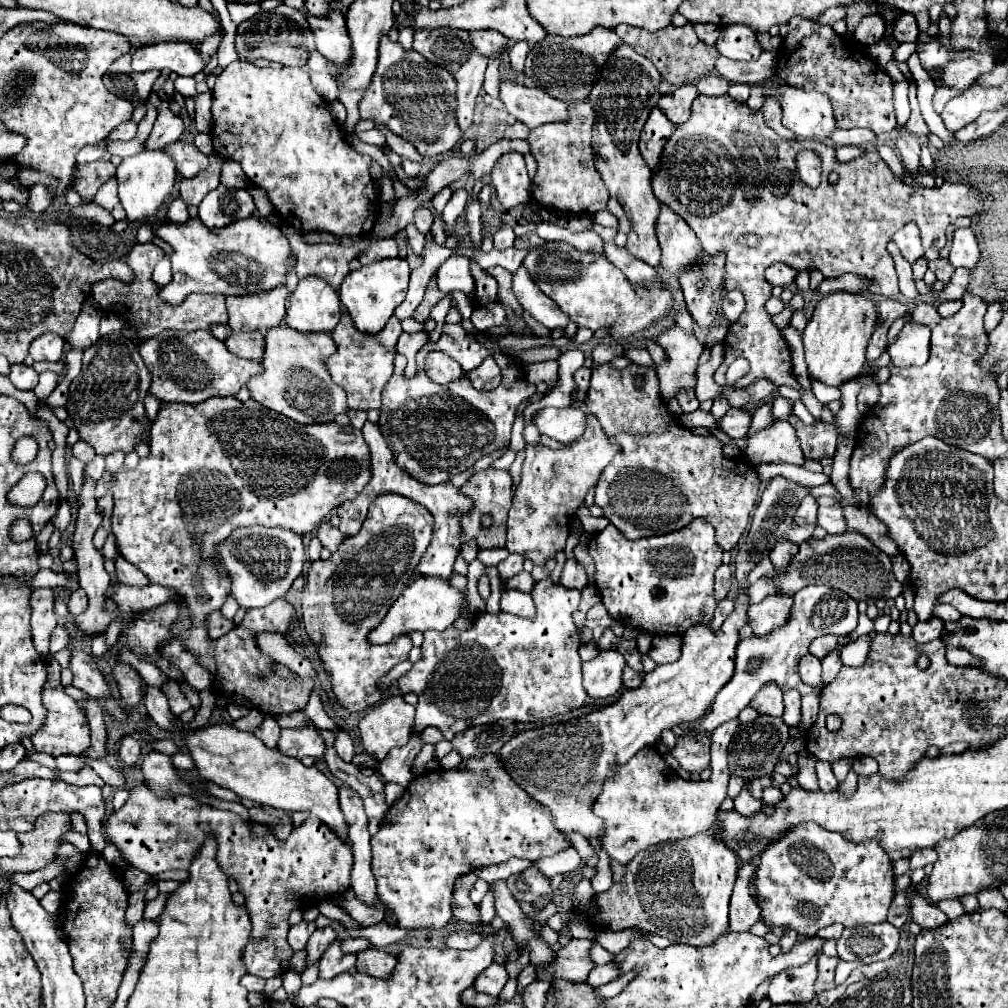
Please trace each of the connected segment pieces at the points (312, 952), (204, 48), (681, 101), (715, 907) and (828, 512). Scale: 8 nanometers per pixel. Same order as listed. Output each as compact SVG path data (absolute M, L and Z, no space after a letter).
M324 927L324 929L316 929L312 933L312 937L308 939L308 945L306 945L306 951L308 951L308 965L316 963L322 953L328 949L328 945L336 939L336 931L332 927Z
M218 32L213 36L207 38L204 42L201 43L199 46L199 50L201 52L205 52L210 56L210 61L206 64L204 71L208 73L212 69L218 66L218 59L217 59L217 50L221 41L221 34L222 32Z
M688 83L688 85L682 85L682 87L670 91L668 95L662 95L660 101L658 101L658 107L666 113L666 117L674 125L680 125L680 123L690 119L690 115L692 115L692 101L696 99L696 95L698 95L696 85Z
M708 833L694 835L682 841L658 843L656 847L640 851L628 865L614 863L612 867L614 885L592 899L590 911L584 919L588 919L590 925L596 929L606 927L612 931L622 931L626 927L640 927L648 933L668 937L674 943L686 943L694 947L710 945L712 941L728 933L728 903L736 881L736 873L738 873L736 855L728 847L724 847L722 841L718 841Z
M818 497L818 525L828 533L844 533L846 523L842 515L842 505L832 497Z

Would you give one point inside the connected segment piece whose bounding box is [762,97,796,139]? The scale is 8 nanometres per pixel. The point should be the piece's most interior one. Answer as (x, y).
(771, 110)

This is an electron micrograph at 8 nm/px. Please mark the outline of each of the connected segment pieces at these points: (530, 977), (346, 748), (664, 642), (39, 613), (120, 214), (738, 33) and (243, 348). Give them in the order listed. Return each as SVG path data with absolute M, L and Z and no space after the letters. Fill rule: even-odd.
M528 965L528 967L522 969L520 975L518 975L518 991L522 991L522 989L524 989L526 985L530 985L532 981L536 981L536 973L534 973L534 967Z
M346 731L336 733L336 743L334 743L334 747L336 747L336 753L338 753L338 757L340 757L342 761L352 763L352 757L354 757L354 745L352 745L352 739L348 737Z
M664 633L664 635L654 635L652 639L652 649L650 649L650 659L660 663L672 663L678 659L682 647L682 639L678 633Z
M36 589L30 595L30 607L32 607L32 637L34 645L40 651L42 657L48 657L48 639L50 631L56 627L56 615L54 615L54 591L52 589Z
M110 179L108 183L104 183L100 187L100 191L94 197L94 203L104 207L114 217L114 221L124 221L126 219L126 213L122 211L122 205L120 205L120 199L118 199L116 179Z
M746 25L724 27L720 31L716 47L720 55L728 59L738 59L738 61L756 61L764 51L762 45L758 43L756 33L750 31L750 27Z
M244 331L238 335L230 333L224 339L224 345L228 347L228 351L232 351L238 357L246 357L254 361L262 359L262 343L264 343L264 333L258 333L258 331Z

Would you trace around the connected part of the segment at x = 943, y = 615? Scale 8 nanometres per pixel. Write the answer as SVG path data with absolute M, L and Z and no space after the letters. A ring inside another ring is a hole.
M938 604L934 608L933 616L940 618L944 622L958 621L962 618L960 612L950 604Z

